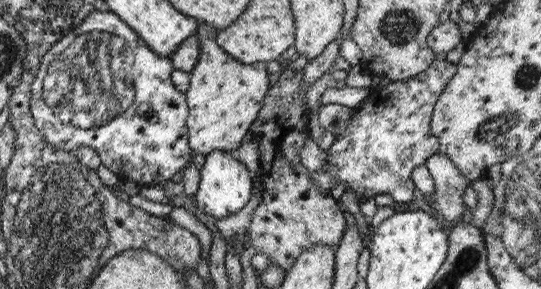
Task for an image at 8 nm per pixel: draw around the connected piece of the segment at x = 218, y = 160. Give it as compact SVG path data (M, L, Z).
M213 150L204 158L200 169L200 179L195 194L197 208L214 222L221 220L229 214L235 214L247 204L252 190L250 173L239 160L231 157L229 152Z

